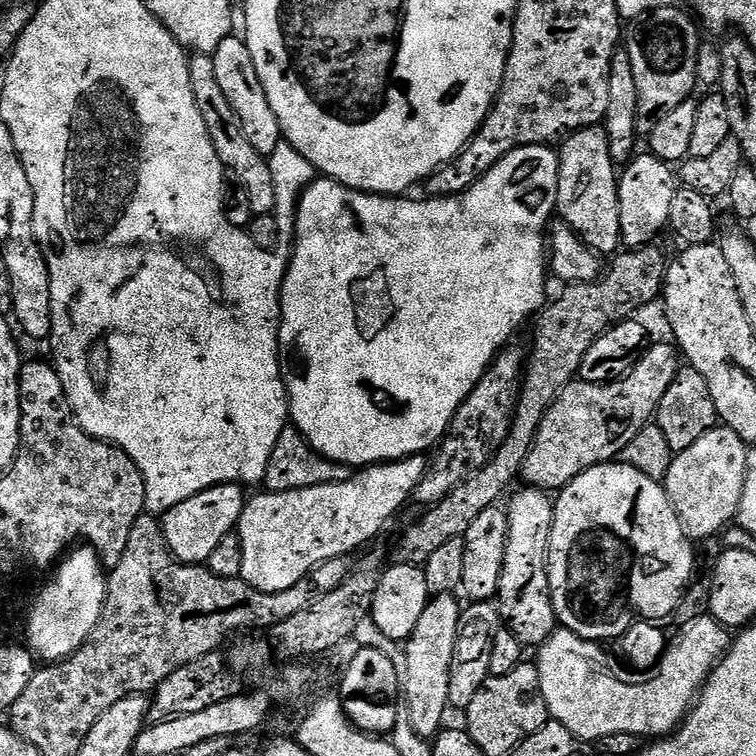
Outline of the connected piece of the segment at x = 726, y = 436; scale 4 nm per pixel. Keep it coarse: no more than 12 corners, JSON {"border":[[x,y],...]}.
{"border":[[717,426],[662,483],[689,540],[735,521],[749,445]]}

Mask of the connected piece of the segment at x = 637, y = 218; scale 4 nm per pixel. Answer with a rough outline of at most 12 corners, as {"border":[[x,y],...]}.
{"border":[[640,154],[619,173],[623,247],[668,228],[678,187],[669,165]]}

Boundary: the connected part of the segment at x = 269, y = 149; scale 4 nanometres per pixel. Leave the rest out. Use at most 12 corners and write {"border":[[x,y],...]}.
{"border":[[243,35],[211,54],[218,86],[266,158],[282,140],[278,114]]}

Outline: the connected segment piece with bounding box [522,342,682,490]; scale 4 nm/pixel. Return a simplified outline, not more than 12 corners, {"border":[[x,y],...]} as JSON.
{"border":[[653,343],[621,380],[546,410],[523,483],[566,487],[653,423],[681,367]]}

